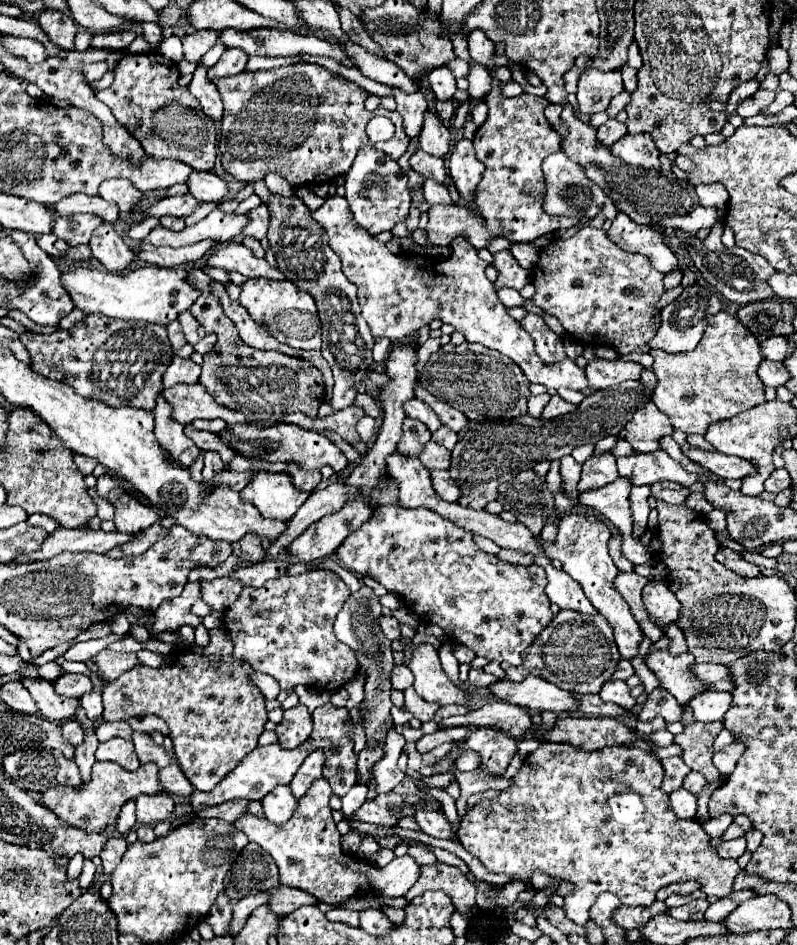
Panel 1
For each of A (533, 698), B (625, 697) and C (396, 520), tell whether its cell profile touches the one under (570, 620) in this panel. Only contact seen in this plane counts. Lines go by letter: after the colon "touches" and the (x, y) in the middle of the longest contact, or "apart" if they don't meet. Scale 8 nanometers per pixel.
A: touches (543, 679)
B: touches (603, 683)
C: touches (527, 646)

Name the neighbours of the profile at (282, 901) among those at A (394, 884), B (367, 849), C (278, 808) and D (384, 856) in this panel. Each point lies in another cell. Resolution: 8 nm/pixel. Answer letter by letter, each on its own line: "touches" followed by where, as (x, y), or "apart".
A: touches (303, 891)
B: apart
C: apart
D: apart

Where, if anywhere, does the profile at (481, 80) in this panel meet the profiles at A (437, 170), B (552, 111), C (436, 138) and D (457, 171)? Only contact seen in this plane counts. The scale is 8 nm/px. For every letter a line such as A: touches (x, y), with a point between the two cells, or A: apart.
A: apart
B: apart
C: apart
D: apart

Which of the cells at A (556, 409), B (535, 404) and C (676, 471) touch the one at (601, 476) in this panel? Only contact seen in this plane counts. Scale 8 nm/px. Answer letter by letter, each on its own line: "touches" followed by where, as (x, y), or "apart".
A: apart
B: apart
C: touches (616, 466)

